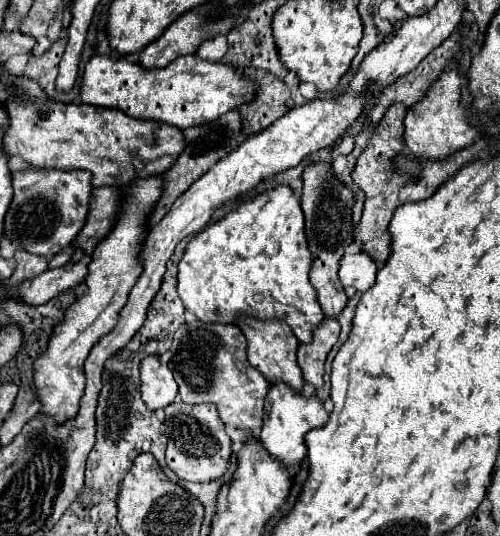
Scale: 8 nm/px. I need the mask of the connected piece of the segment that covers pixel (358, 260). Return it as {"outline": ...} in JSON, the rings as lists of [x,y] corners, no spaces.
{"outline":[[[365,251],[343,255],[339,267],[339,279],[343,287],[351,285],[359,293],[365,293],[375,285],[375,277],[377,277],[377,265]]]}

